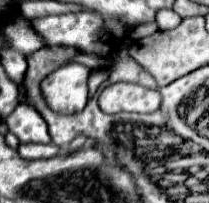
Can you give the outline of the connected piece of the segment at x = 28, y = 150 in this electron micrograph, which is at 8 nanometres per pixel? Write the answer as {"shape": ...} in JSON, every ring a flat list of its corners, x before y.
{"shape":[[28,143,28,145,20,145,18,153,24,159,52,159,60,153,60,149,54,143,48,145,40,145,40,143]]}

